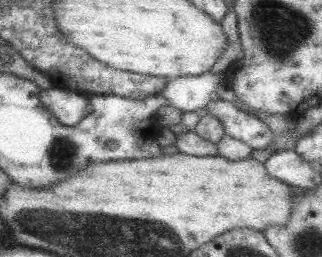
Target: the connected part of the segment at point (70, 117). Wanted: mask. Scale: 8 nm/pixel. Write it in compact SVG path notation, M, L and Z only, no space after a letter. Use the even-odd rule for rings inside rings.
M54 86L43 90L43 103L66 126L78 126L89 115L91 99L82 92Z

